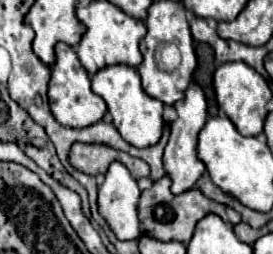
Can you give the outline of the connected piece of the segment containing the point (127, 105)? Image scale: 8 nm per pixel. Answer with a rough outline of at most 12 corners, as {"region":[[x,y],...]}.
{"region":[[104,66],[92,92],[138,148],[160,140],[164,104],[142,90],[136,68]]}

